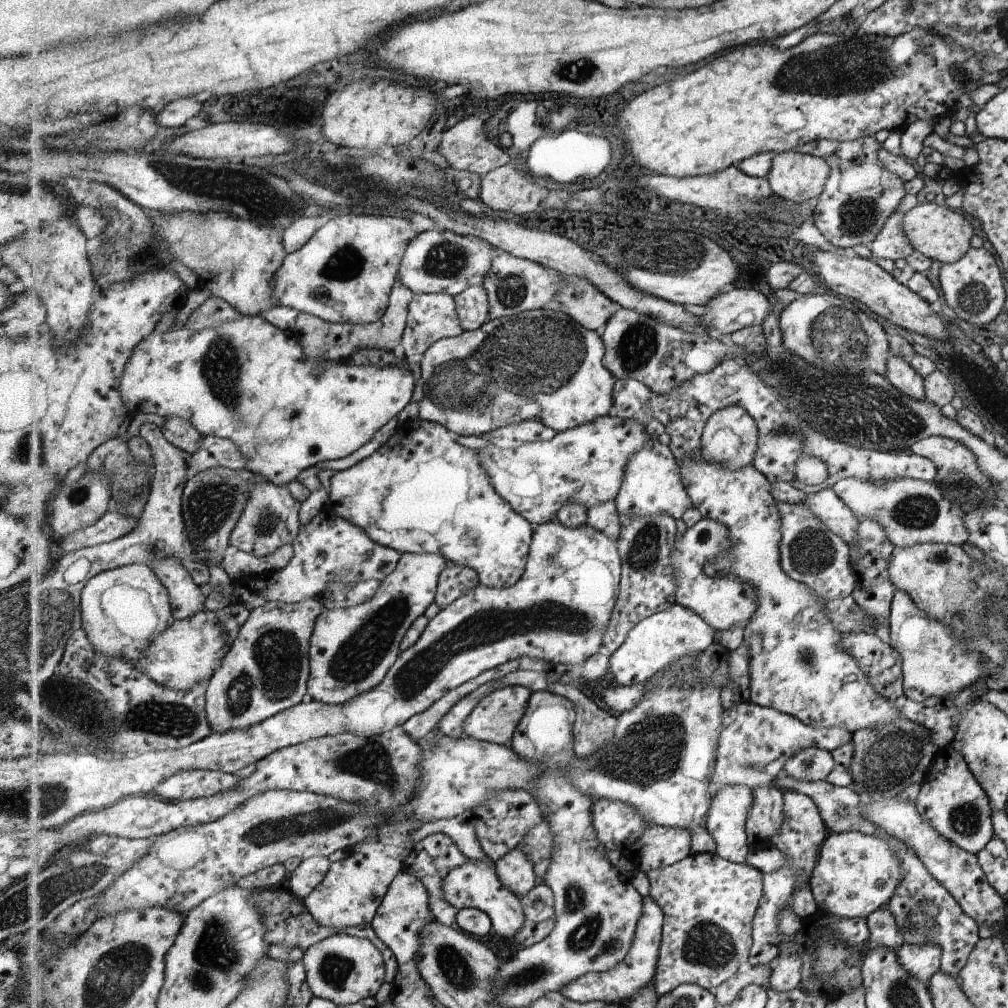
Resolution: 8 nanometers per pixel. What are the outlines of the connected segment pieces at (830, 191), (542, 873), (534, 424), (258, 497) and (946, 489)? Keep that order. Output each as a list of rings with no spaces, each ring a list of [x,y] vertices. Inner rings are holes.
[[[864,136],[851,142],[825,139],[798,148],[803,154],[825,158],[832,166],[825,192],[818,198],[814,208],[814,224],[824,238],[839,249],[850,251],[851,246],[859,244],[869,248],[885,220],[897,211],[897,206],[905,194],[903,181],[884,169],[877,158],[879,148],[880,144],[874,136]]]
[[[543,821],[539,826],[535,826],[531,832],[523,836],[517,848],[521,848],[529,856],[529,860],[535,864],[535,872],[539,881],[543,882],[553,862],[553,850],[555,850],[555,832],[551,824]]]
[[[526,420],[521,424],[510,424],[507,428],[495,429],[482,438],[502,449],[516,449],[535,441],[553,440],[557,433],[552,428],[545,426],[543,422]]]
[[[259,483],[251,490],[249,504],[239,519],[237,528],[232,532],[231,547],[236,550],[256,554],[261,558],[275,554],[281,546],[293,544],[300,533],[301,501],[295,500],[295,496],[286,486]]]
[[[931,436],[913,443],[908,452],[933,461],[936,465],[936,478],[932,480],[933,484],[936,484],[947,500],[960,505],[963,512],[968,513],[975,508],[993,508],[993,504],[1001,504],[995,486],[989,484],[989,478],[977,468],[975,456],[964,444],[950,438]]]

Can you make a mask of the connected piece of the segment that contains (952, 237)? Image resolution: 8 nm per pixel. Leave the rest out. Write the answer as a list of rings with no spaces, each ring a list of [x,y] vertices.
[[[940,200],[925,201],[916,204],[903,215],[901,228],[904,229],[905,236],[908,237],[909,244],[913,251],[927,256],[931,260],[938,260],[941,263],[952,263],[965,256],[969,248],[969,238],[971,238],[971,224],[967,218],[963,218],[959,212],[949,210]]]

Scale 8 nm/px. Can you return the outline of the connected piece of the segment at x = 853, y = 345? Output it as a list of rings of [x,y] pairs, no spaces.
[[[818,292],[798,295],[780,312],[783,328],[783,346],[801,356],[811,365],[831,366],[841,374],[871,370],[885,377],[885,362],[889,356],[887,336],[883,328],[871,316],[849,300]]]

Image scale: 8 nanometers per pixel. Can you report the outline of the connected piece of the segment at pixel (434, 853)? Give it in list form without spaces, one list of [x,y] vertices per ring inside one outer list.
[[[437,832],[415,843],[411,854],[409,854],[409,858],[405,860],[404,871],[416,876],[425,884],[430,894],[431,912],[433,912],[434,918],[441,922],[441,924],[446,924],[447,926],[455,924],[459,912],[459,908],[453,906],[453,904],[445,898],[445,879],[454,868],[463,866],[468,859],[465,853],[461,852],[457,844],[453,842],[451,836]]]

